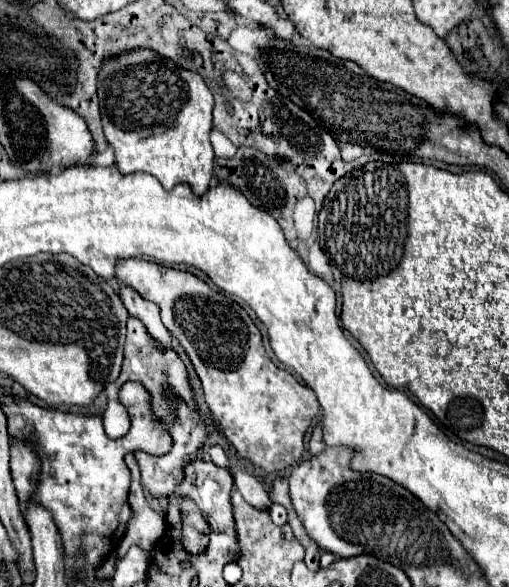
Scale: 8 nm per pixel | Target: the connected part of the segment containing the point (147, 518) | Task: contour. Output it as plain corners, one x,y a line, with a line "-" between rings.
126,454
126,466
132,474
132,484
130,484
130,508
132,508
132,520
128,522
128,528
126,528
126,534
118,546
118,558
122,558
126,554
126,550
132,546
132,544
142,544
142,540
150,540
150,546
146,544
144,548
152,548
160,534
164,534
166,526
164,526
164,518
152,510
152,506
148,504
148,500
144,498
142,494
142,486
140,486
140,470
138,470
138,464
134,460
134,454

